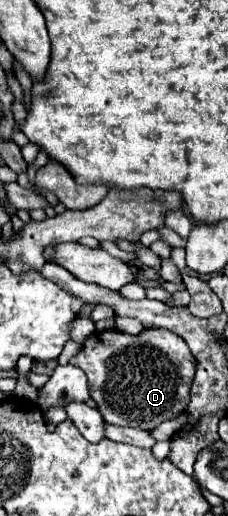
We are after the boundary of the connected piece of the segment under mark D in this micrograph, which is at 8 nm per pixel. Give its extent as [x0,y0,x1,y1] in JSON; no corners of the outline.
[70,329,196,431]

